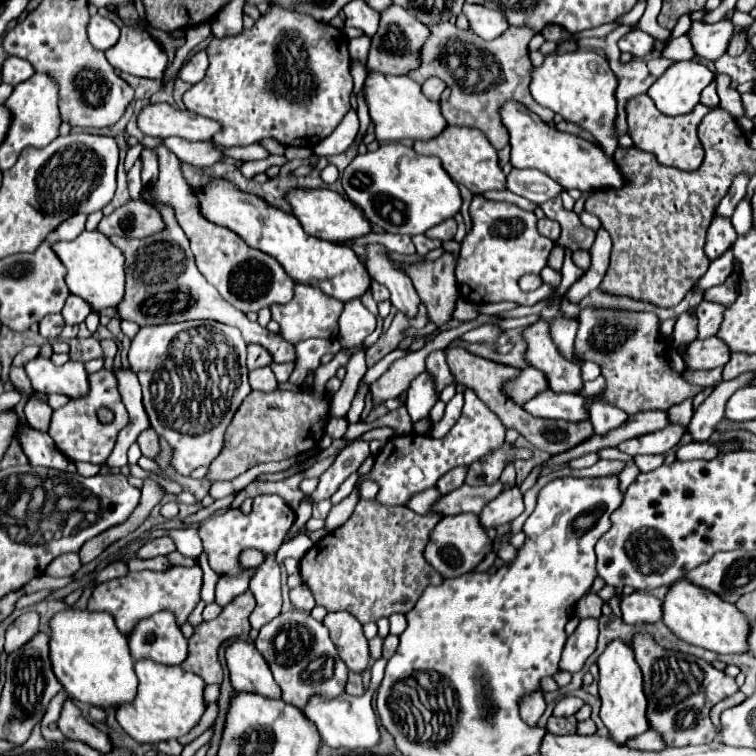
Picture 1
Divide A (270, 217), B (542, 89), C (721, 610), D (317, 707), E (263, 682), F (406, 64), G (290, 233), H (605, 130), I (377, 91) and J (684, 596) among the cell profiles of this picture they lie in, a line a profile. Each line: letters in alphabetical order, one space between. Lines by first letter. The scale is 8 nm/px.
A G
B H
C J
D
E
F
I

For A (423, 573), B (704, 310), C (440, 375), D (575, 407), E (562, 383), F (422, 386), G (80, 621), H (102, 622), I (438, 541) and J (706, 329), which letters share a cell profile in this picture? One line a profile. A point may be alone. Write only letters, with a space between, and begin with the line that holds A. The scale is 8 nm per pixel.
A
B J
C
D
E
F
G H
I

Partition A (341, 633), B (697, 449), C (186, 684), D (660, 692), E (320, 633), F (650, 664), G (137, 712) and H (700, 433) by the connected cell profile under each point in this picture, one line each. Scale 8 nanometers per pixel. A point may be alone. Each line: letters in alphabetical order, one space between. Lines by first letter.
A
B
C G
D F
E
H

